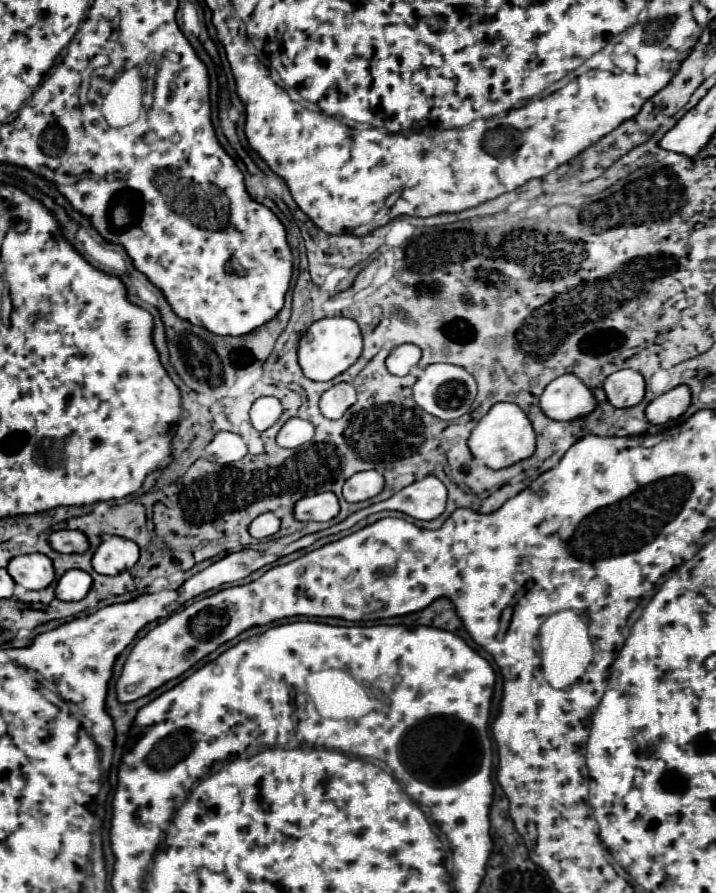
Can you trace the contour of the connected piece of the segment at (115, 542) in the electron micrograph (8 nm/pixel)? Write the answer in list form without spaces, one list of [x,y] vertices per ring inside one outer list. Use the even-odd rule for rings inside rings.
[[[110,537],[102,541],[92,557],[92,567],[102,575],[118,575],[130,569],[140,557],[140,549],[134,541],[124,537]]]

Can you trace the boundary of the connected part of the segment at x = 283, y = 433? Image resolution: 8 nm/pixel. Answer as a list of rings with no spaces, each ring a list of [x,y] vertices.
[[[292,417],[282,425],[276,441],[280,447],[300,447],[308,443],[312,437],[314,437],[314,425],[306,419]]]

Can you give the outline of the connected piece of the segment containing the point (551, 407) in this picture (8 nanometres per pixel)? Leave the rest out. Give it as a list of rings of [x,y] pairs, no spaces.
[[[574,375],[554,379],[540,397],[540,409],[554,421],[586,417],[596,405],[592,391]]]

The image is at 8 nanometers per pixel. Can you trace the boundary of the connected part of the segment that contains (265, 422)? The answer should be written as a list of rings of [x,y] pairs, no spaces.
[[[260,397],[254,401],[250,409],[250,421],[258,431],[266,431],[272,427],[282,415],[282,405],[276,397]]]

